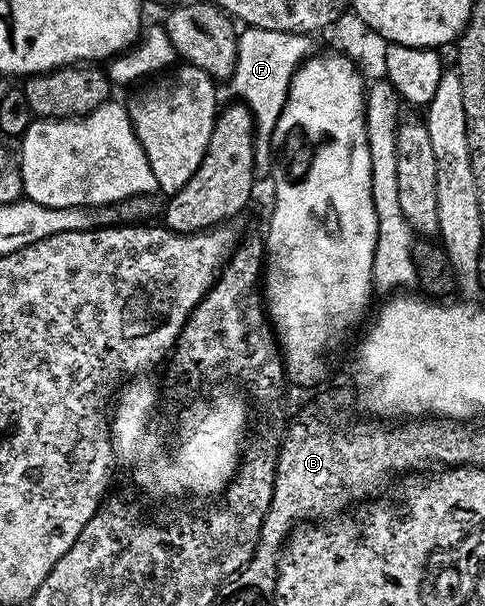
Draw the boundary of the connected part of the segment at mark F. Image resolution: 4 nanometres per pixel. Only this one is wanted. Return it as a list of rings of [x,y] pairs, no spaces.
[[[244,27],[237,38],[236,68],[227,86],[253,111],[253,173],[256,179],[268,177],[273,167],[272,137],[289,94],[294,72],[312,53],[310,35],[283,33],[278,30]]]

